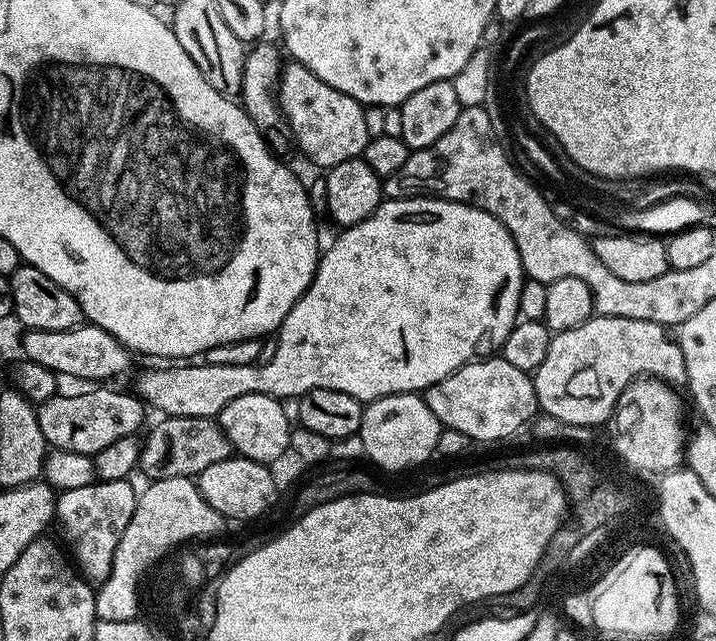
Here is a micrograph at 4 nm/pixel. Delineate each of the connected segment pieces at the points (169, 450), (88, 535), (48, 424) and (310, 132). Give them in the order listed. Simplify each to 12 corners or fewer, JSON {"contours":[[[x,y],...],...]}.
{"contours":[[[167,416],[143,441],[151,481],[194,478],[233,455],[211,417]],[[128,478],[56,497],[80,575],[110,578],[138,492]],[[96,386],[37,407],[47,443],[95,457],[136,436],[139,396]],[[280,70],[291,139],[321,170],[363,157],[365,105]]]}

